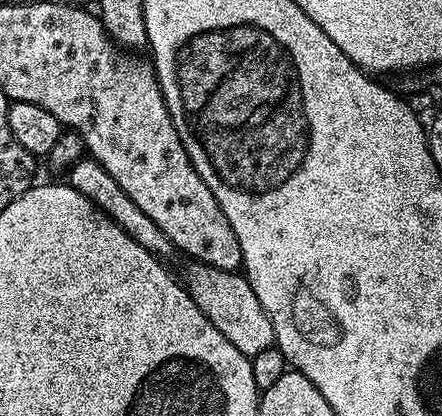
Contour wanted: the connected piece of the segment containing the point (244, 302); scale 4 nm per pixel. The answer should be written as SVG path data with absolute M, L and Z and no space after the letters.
M196 263L196 272L186 270L184 278L195 304L210 318L210 322L214 323L218 332L241 350L244 356L251 358L275 345L273 323L270 322L265 308L246 276L237 271L222 271L216 267Z

